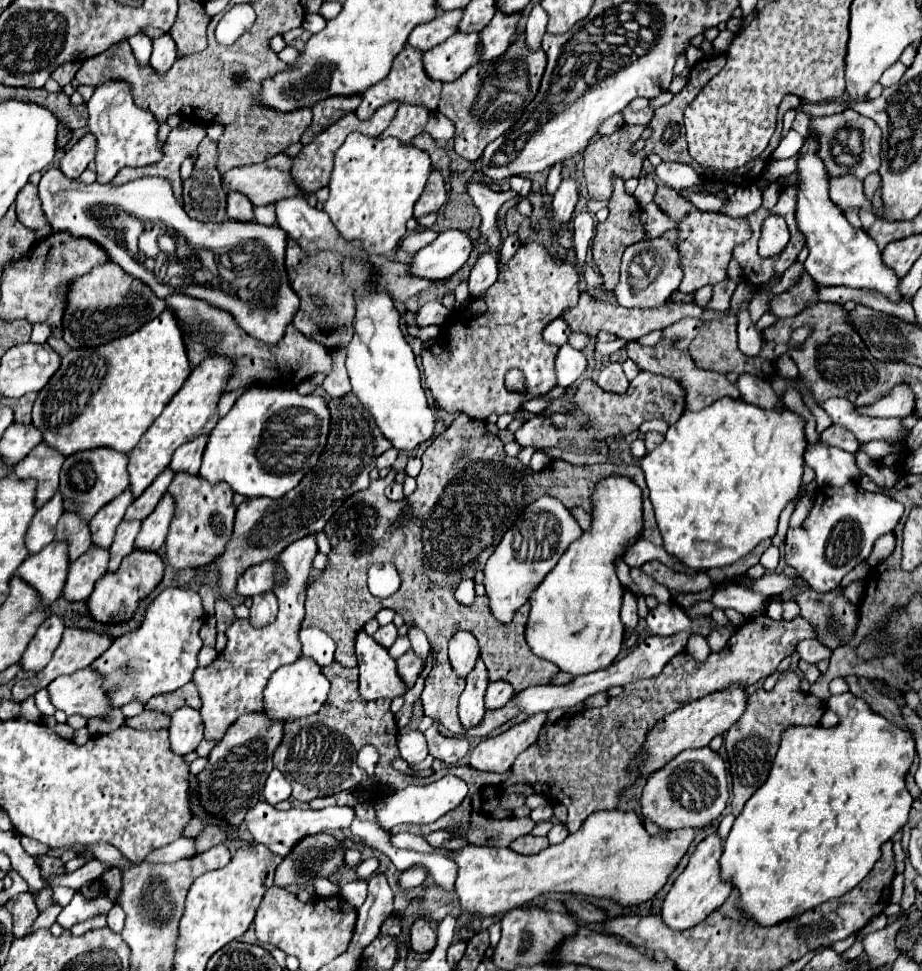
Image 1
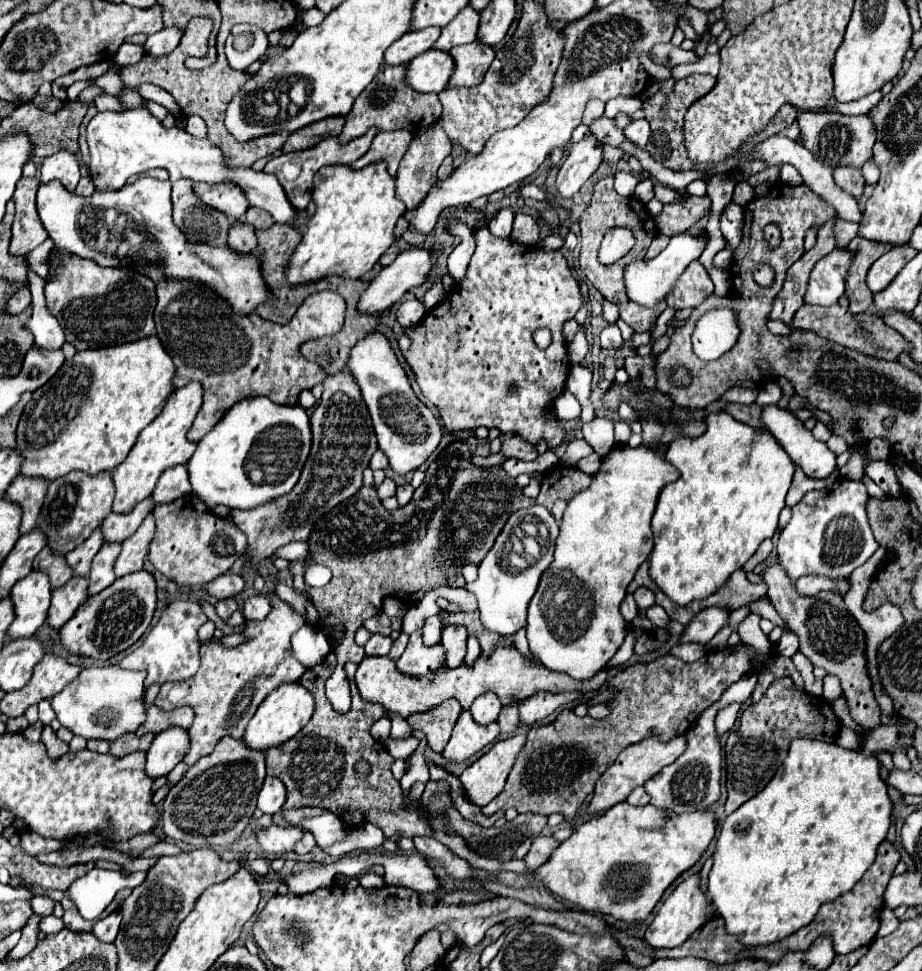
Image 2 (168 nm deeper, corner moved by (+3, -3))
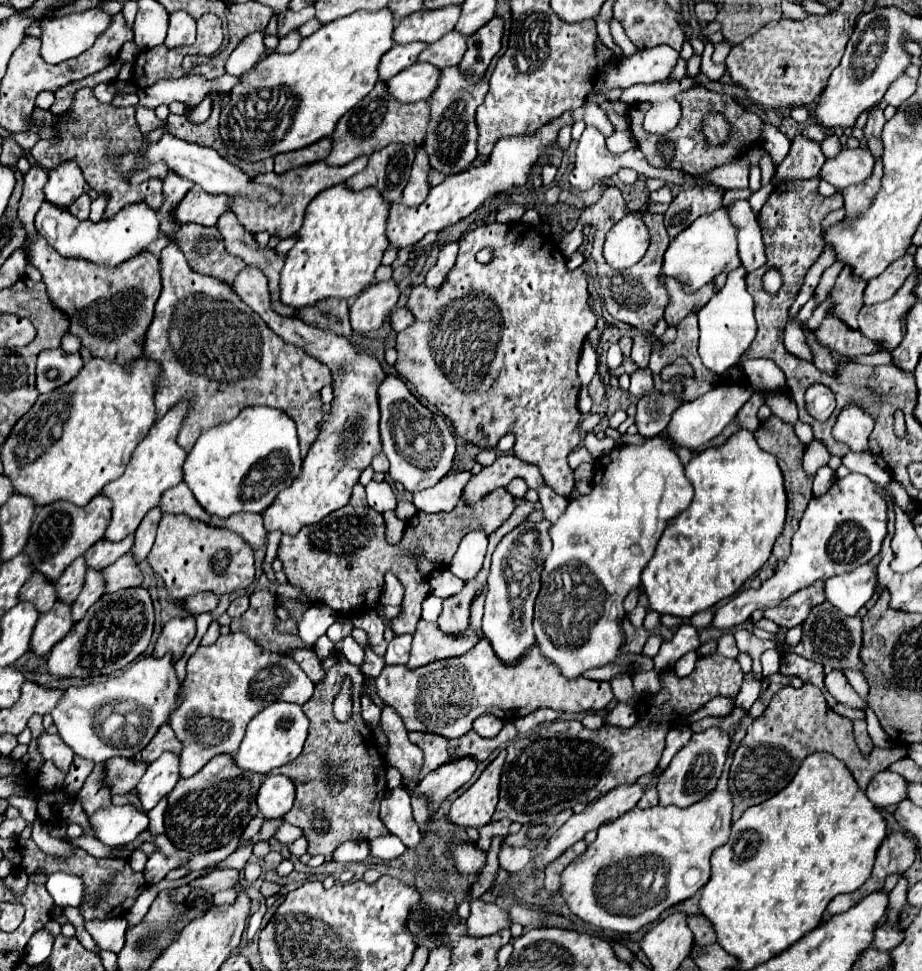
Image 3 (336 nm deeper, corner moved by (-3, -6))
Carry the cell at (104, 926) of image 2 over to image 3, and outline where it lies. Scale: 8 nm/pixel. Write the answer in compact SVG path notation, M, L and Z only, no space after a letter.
M125 918L91 920L91 922L85 922L83 926L93 936L95 944L101 950L111 950L115 954L121 952L123 944L125 944L125 930L127 930L127 920Z

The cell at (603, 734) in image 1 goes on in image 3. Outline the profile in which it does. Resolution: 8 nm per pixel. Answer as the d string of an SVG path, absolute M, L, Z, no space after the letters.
M715 652L701 656L689 676L677 678L675 672L663 672L661 682L663 690L659 694L643 698L637 704L639 720L629 730L609 724L599 730L587 730L579 720L555 720L539 724L527 736L515 738L515 742L507 746L499 784L499 804L493 820L509 818L519 824L529 824L547 814L573 808L579 802L589 804L615 786L631 784L641 774L651 774L661 760L671 724L683 722L685 716L693 714L715 696L735 698L743 674L737 660L721 658Z

